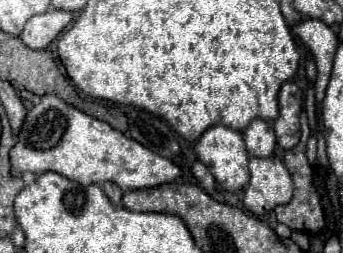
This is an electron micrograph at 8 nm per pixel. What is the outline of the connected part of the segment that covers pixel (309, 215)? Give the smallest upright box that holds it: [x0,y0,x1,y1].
[275,147,325,231]

